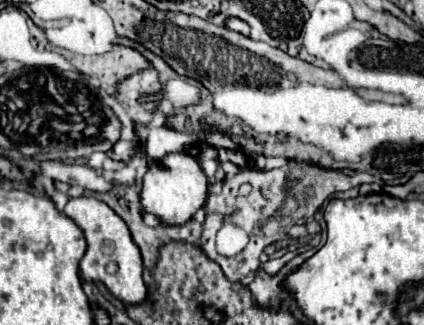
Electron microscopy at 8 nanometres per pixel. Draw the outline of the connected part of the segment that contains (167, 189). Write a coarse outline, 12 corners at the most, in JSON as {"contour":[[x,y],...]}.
{"contour":[[168,154],[148,166],[140,204],[168,226],[208,196],[198,160]]}

